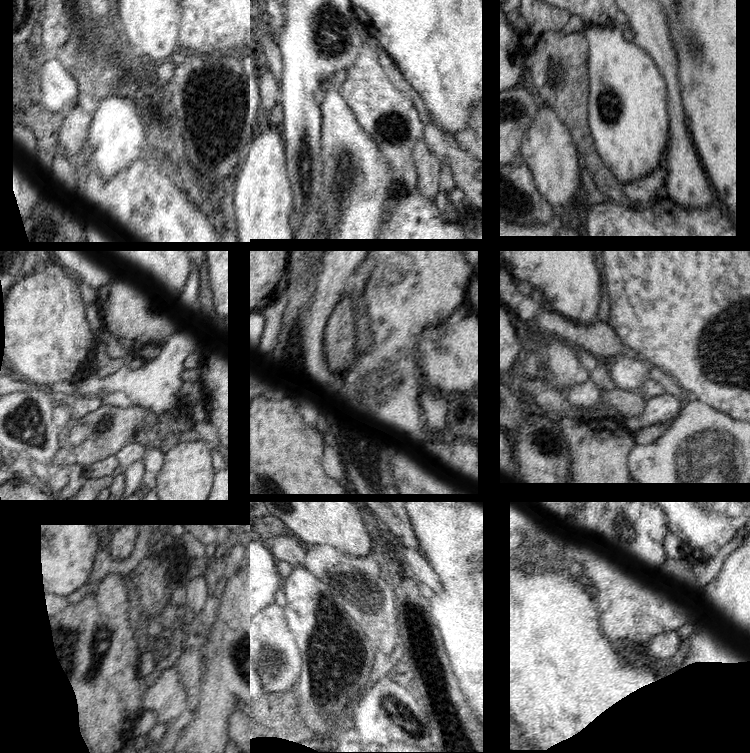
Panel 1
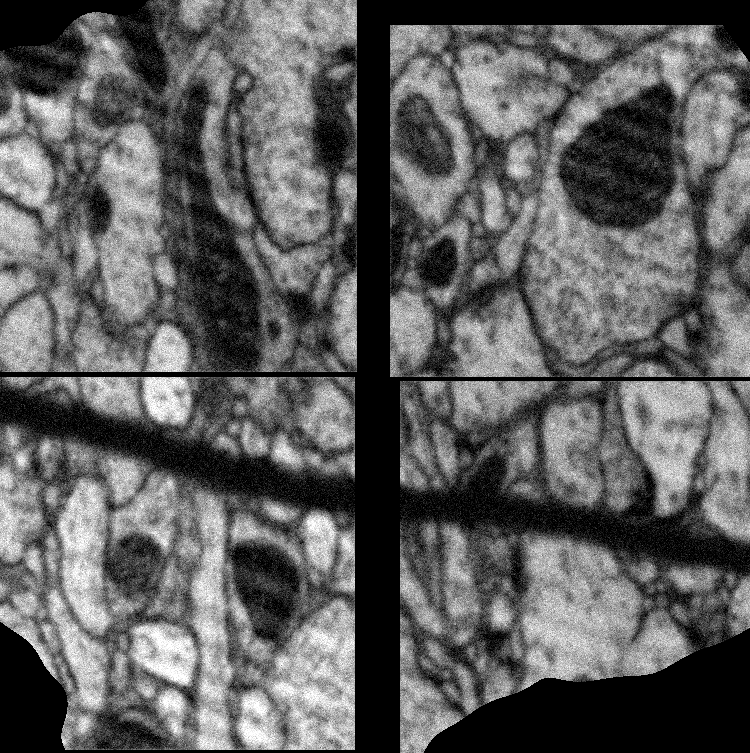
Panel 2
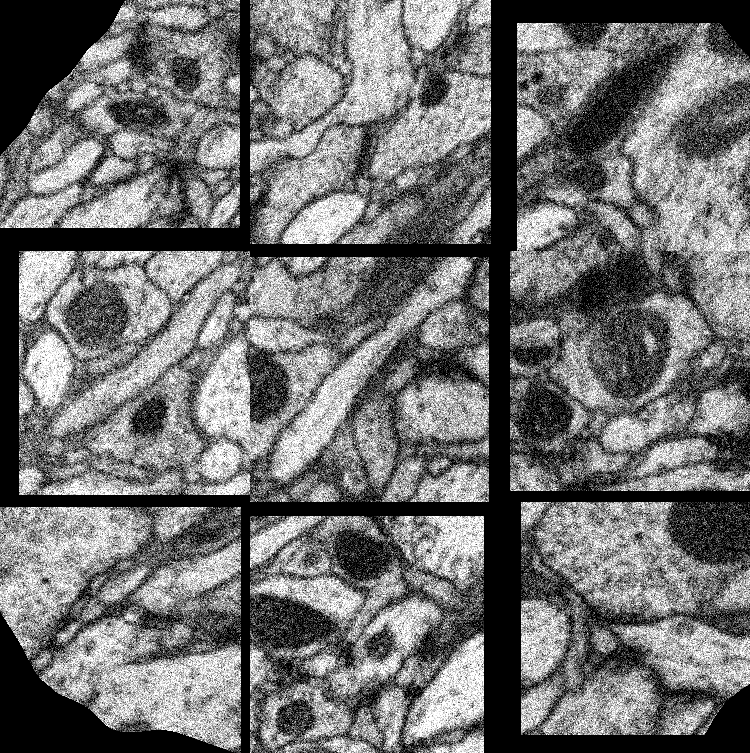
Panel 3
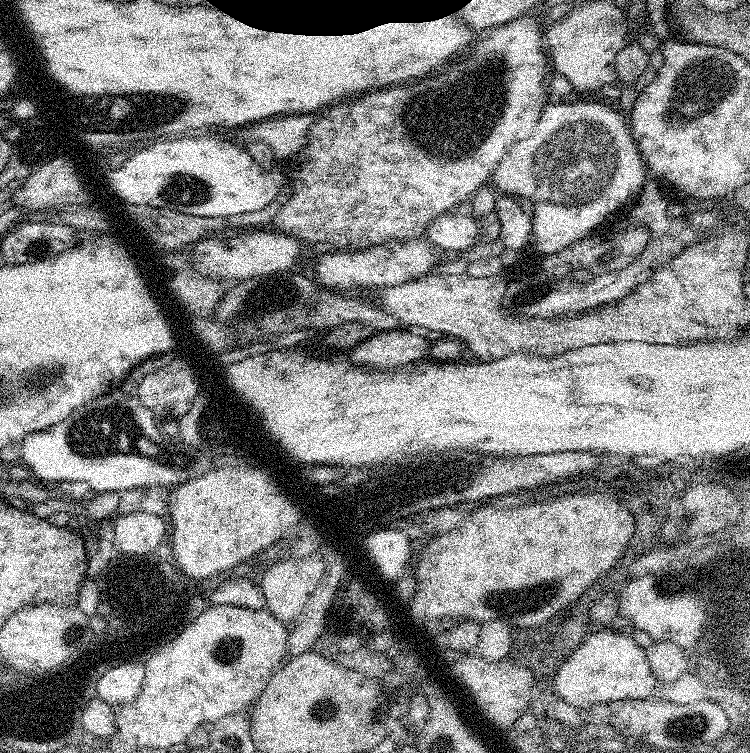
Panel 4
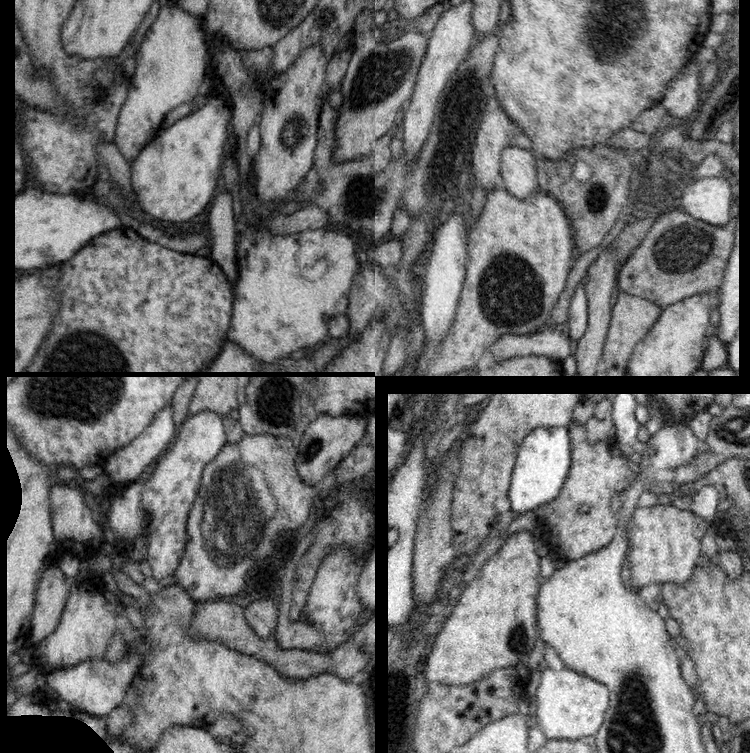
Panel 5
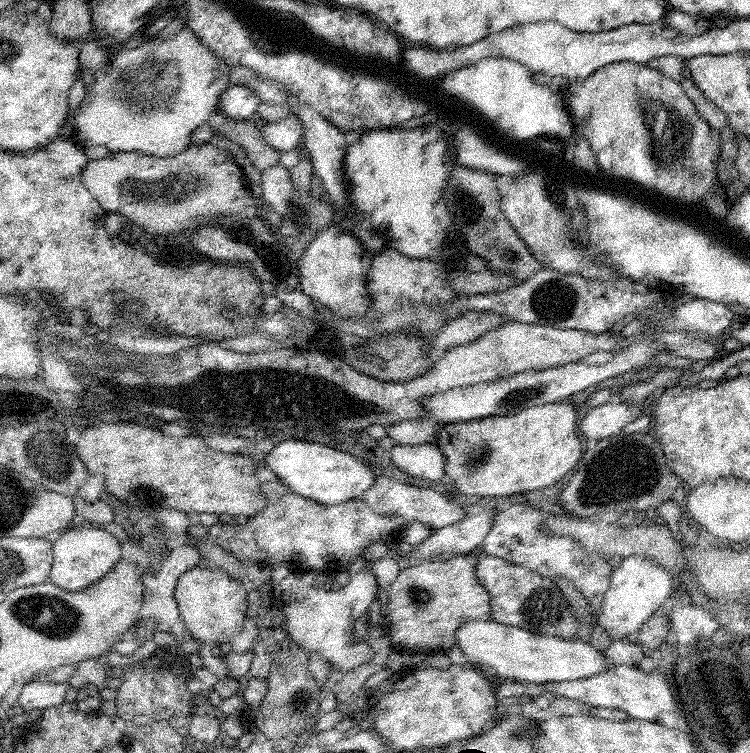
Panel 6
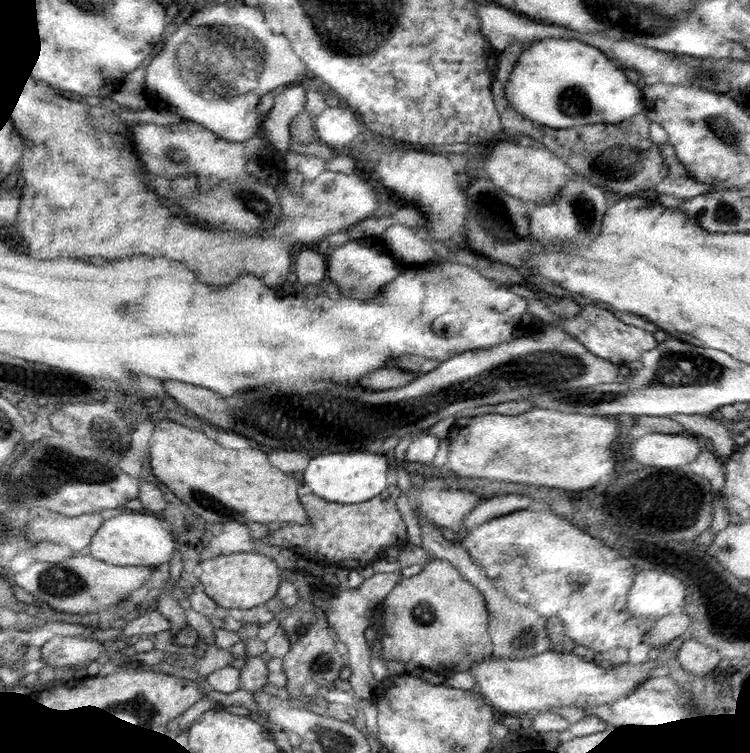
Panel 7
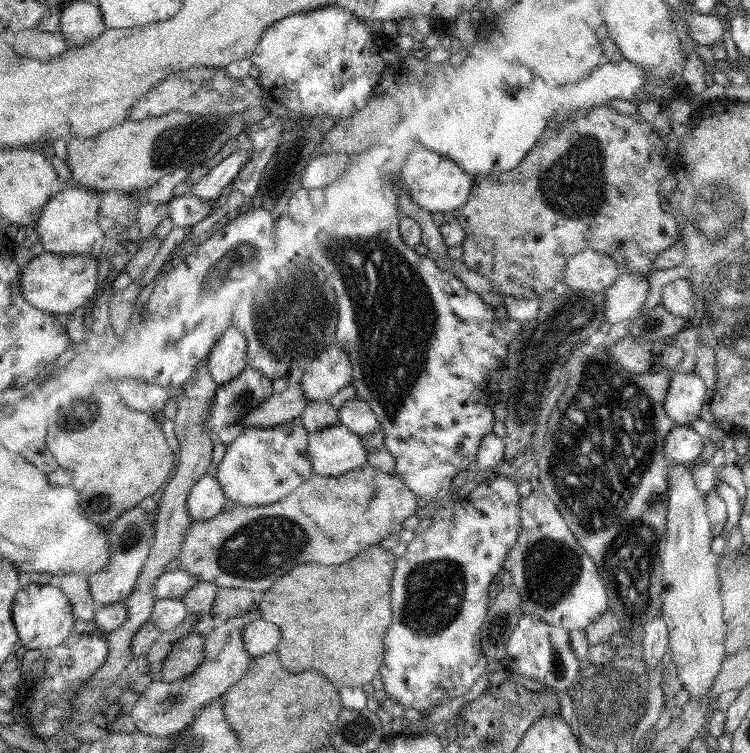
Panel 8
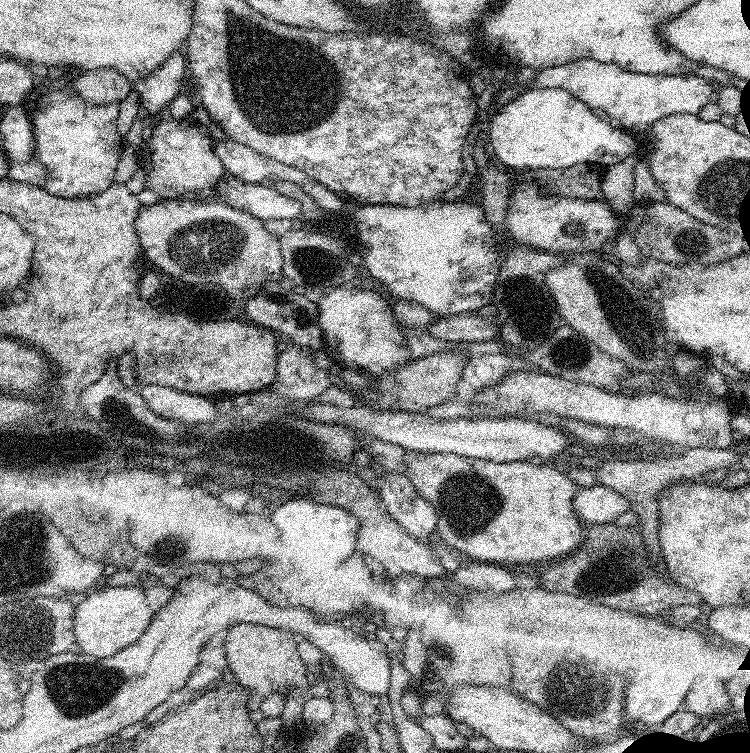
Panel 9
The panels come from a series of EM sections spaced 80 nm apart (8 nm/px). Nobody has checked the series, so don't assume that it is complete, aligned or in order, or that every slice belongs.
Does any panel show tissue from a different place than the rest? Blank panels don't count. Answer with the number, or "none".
8

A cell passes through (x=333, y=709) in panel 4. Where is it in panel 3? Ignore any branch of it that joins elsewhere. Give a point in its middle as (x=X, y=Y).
(x=182, y=264)

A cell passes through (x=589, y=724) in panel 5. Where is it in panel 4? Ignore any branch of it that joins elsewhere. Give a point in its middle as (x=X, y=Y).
(x=602, y=670)

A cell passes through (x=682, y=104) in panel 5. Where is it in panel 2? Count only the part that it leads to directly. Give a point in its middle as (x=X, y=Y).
(x=260, y=731)

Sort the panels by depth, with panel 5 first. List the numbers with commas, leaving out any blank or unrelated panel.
5, 3, 9, 2, 6, 1, 7, 4

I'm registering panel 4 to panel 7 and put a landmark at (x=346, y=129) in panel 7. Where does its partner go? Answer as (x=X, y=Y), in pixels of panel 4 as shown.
(x=444, y=237)

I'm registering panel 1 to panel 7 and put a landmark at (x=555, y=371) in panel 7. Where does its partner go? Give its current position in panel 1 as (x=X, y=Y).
(x=339, y=162)

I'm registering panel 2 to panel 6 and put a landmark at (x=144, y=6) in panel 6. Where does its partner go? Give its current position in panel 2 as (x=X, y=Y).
(x=585, y=46)

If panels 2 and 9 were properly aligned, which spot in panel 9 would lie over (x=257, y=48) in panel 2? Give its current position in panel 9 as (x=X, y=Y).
(x=104, y=344)

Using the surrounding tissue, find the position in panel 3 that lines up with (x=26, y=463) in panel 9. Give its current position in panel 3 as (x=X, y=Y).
(x=626, y=73)

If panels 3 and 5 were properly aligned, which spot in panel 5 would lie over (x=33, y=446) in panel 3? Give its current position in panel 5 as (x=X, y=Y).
(x=685, y=130)

